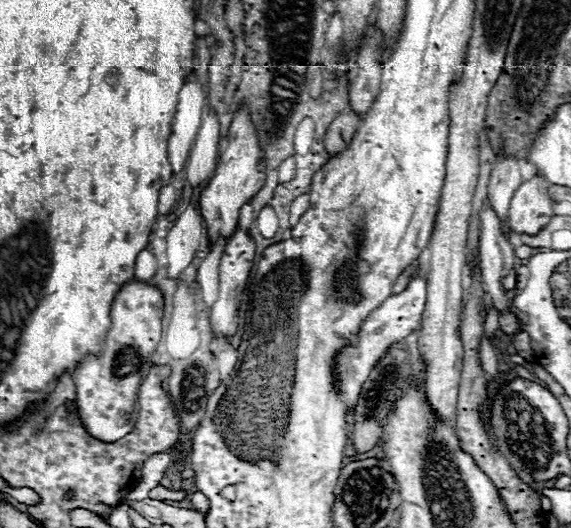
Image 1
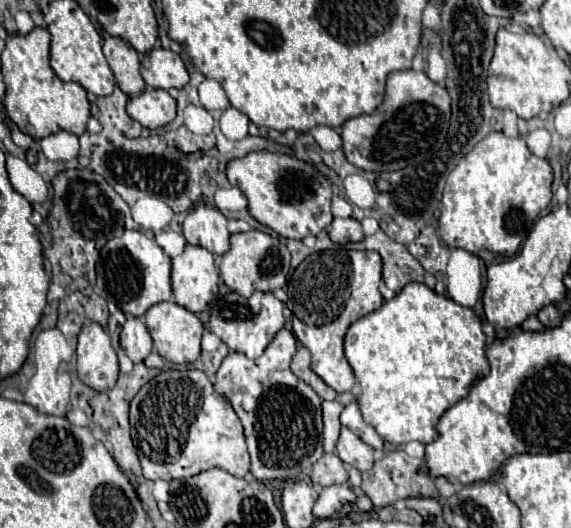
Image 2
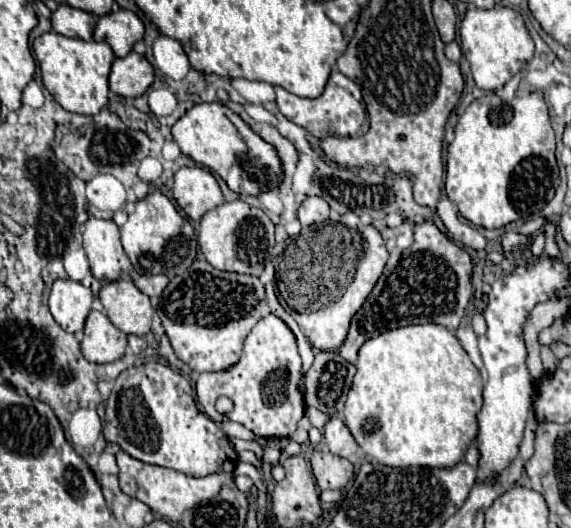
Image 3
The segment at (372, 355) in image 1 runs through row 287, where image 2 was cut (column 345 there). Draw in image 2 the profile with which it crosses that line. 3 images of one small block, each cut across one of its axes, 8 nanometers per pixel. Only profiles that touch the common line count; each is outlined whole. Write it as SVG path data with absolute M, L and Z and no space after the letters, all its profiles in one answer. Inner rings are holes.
M352 402L350 406L344 408L344 412L340 414L340 422L342 422L342 426L348 426L354 434L358 434L358 436L360 436L368 446L372 446L374 450L378 450L378 452L384 450L382 438L380 438L378 432L362 418L362 412L360 412L360 408L358 408L356 402Z

